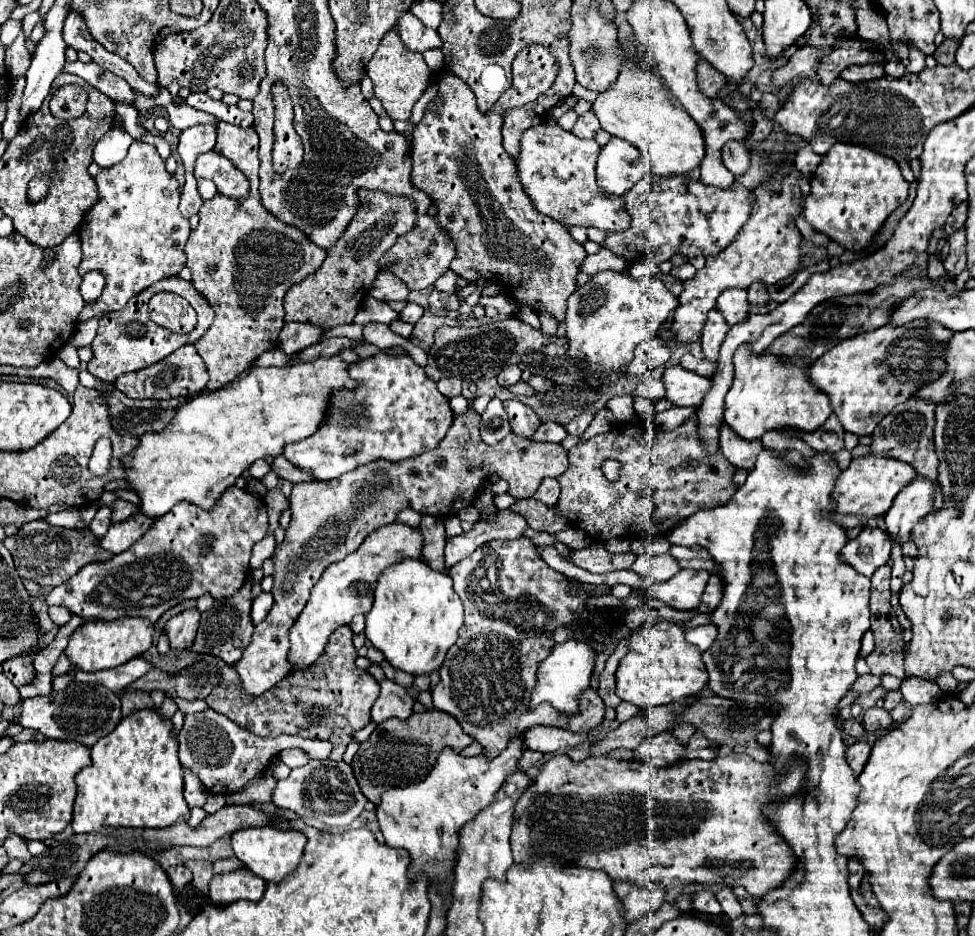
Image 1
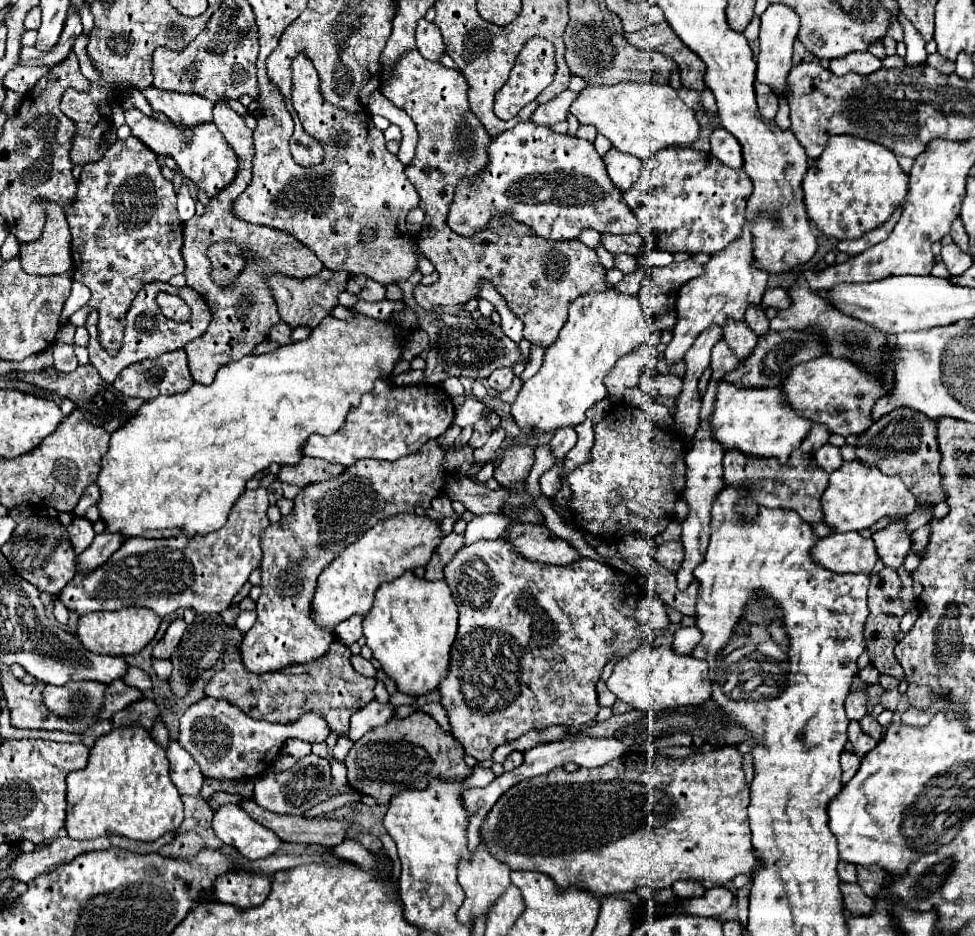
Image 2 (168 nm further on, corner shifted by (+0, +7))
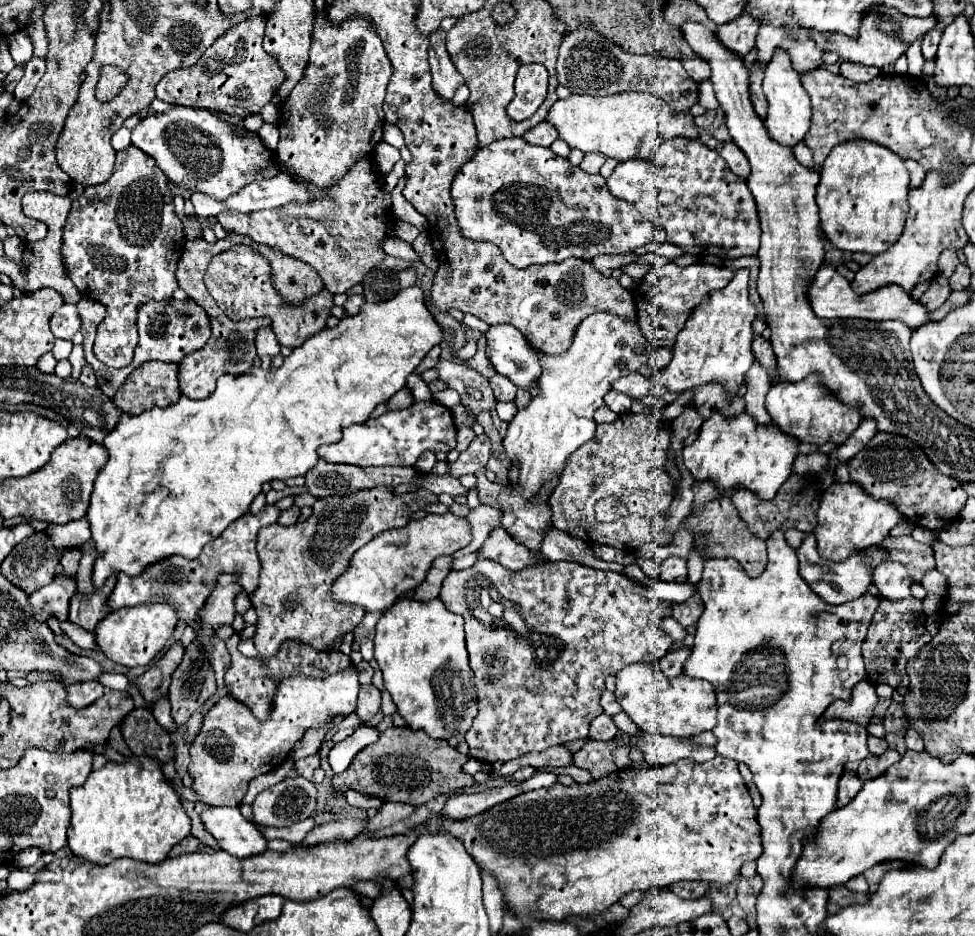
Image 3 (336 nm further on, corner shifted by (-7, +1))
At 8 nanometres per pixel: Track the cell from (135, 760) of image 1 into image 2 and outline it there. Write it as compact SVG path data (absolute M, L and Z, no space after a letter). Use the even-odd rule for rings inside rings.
M132 726L132 728L122 728L122 730L112 730L108 736L102 736L96 740L94 748L90 750L90 758L88 758L88 766L84 770L78 770L78 772L70 772L68 778L66 778L66 802L68 802L68 808L66 808L66 832L70 838L74 840L94 840L94 838L100 838L100 836L110 836L110 834L116 834L116 836L124 836L124 838L130 838L130 840L140 840L140 842L152 842L168 832L174 832L178 830L178 826L182 824L184 820L184 804L180 800L180 794L176 790L176 786L172 784L170 780L170 764L168 764L168 758L166 758L166 752L162 746L158 746L150 734L142 728L142 726Z

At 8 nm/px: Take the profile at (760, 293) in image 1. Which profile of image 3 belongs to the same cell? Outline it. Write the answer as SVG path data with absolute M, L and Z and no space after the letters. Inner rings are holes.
M755 336L755 338L753 338L753 354L755 354L755 358L757 358L765 368L773 368L775 362L777 362L769 340L765 340L763 336Z

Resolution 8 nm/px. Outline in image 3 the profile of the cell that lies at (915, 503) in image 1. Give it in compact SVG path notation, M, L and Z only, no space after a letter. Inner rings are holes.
M883 560L873 572L873 584L877 584L881 598L897 600L911 596L909 570L905 564L897 564L897 560Z

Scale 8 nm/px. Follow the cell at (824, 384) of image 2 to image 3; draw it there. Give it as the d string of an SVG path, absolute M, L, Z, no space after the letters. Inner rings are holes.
M809 376L809 380L799 380L797 384L775 384L767 392L767 412L771 420L785 432L801 442L811 442L811 444L825 444L825 442L835 442L843 444L849 434L857 430L861 424L861 412L857 408L849 408L849 404L841 404L841 400L833 400L829 392L823 392L821 384Z

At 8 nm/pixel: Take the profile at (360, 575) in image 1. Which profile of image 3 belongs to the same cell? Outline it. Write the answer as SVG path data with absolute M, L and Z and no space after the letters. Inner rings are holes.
M427 514L421 520L409 522L405 528L385 530L377 534L365 548L359 548L345 574L341 574L331 588L331 598L339 604L361 606L367 612L385 612L393 602L411 594L427 576L437 556L451 556L455 550L471 542L469 524L465 518L447 514Z

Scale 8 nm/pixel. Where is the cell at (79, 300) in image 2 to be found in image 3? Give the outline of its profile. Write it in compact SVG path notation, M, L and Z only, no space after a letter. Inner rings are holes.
M77 304L61 306L51 318L51 330L55 338L71 340L79 328L81 328L81 316L77 316Z

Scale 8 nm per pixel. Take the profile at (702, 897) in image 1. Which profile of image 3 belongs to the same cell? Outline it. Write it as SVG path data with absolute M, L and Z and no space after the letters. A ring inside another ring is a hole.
M681 882L681 884L673 884L669 890L671 890L673 894L677 894L679 898L697 900L697 898L707 896L709 884L705 884L705 882Z

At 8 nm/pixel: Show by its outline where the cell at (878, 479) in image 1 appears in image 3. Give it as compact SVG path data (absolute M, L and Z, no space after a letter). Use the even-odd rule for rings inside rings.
M853 480L845 484L831 484L821 498L821 508L817 512L819 524L815 530L815 538L819 544L819 552L821 556L825 556L825 560L841 562L853 550L863 550L885 540L885 536L889 536L889 530L903 518L905 516L901 516L897 506L893 506L889 500L877 500L865 494L861 484Z

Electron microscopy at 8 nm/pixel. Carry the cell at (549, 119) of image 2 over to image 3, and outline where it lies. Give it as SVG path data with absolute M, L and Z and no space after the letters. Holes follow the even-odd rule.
M537 124L535 128L531 128L529 132L523 134L523 138L529 142L529 144L537 144L537 146L551 146L559 136L557 136L557 128L553 128L551 124Z

